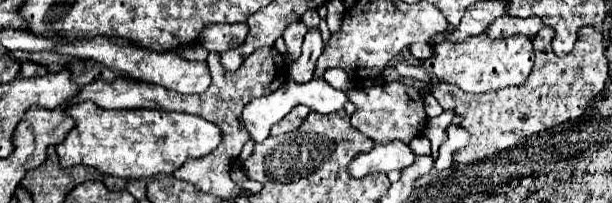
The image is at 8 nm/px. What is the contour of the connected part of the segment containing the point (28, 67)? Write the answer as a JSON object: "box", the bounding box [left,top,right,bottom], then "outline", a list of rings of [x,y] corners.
{"box":[18,61,48,77],"outline":[[[24,61],[18,77],[38,77],[38,75],[44,75],[44,73],[48,73],[48,71],[44,71],[44,67],[40,67],[40,63]]]}

